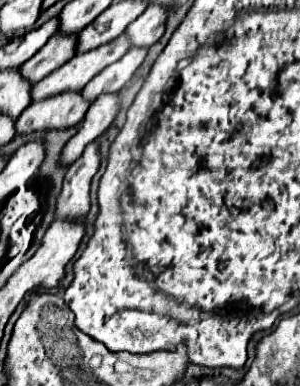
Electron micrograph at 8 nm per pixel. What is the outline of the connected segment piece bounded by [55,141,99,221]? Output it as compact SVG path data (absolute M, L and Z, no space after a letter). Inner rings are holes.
M99 141L85 147L83 155L67 169L63 189L55 199L55 219L77 221L89 211L89 183L99 169Z

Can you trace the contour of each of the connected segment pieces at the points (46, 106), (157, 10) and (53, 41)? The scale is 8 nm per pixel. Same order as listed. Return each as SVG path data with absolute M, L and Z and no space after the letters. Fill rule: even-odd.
M61 93L45 101L31 103L15 121L15 135L31 135L37 131L63 131L81 123L89 101L81 93Z
M149 5L127 29L125 35L129 39L131 47L143 47L149 49L153 43L157 43L165 31L165 9L161 5Z
M53 35L41 51L37 51L25 65L19 67L19 73L31 83L39 83L45 75L53 73L61 65L65 65L75 55L77 35Z

